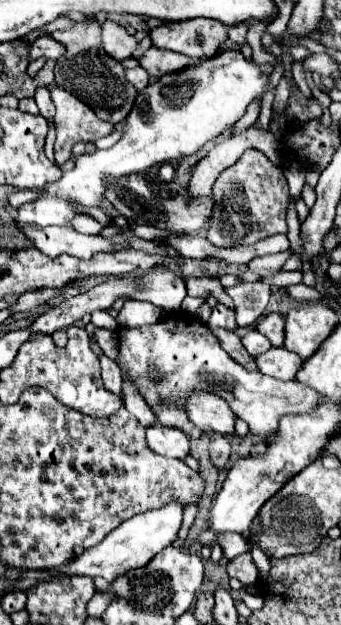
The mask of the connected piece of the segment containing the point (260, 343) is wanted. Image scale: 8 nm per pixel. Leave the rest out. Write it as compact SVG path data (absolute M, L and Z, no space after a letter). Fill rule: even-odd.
M251 329L245 337L243 337L243 345L245 345L245 349L249 351L249 355L261 355L263 351L267 351L269 347L271 347L271 343L269 343L269 339L265 339L259 331L255 331L255 329Z

